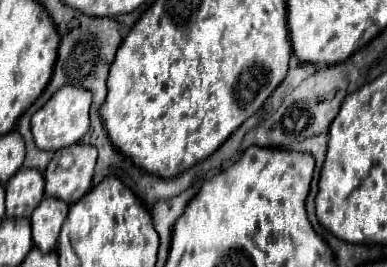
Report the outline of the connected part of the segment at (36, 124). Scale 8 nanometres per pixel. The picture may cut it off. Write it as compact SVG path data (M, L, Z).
M62 86L34 116L32 116L32 134L40 150L60 150L82 140L90 128L90 106L92 92L78 86Z

